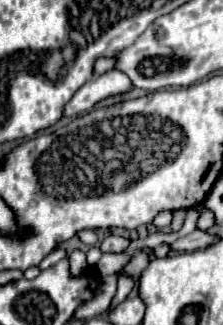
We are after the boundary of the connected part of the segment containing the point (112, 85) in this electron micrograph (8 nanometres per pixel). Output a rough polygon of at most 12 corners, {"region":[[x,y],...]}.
{"region":[[121,71],[87,81],[65,105],[77,117],[105,97],[125,93],[131,81]]}

